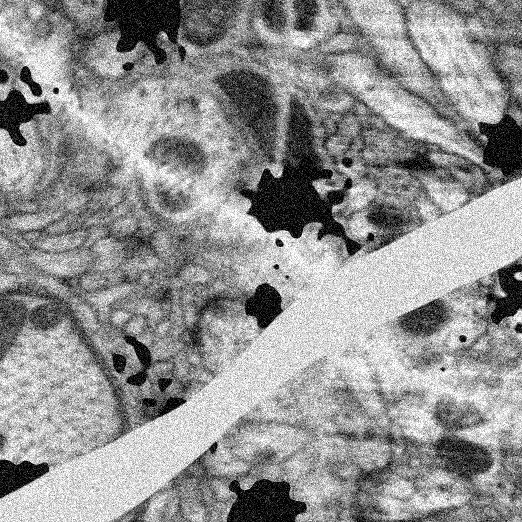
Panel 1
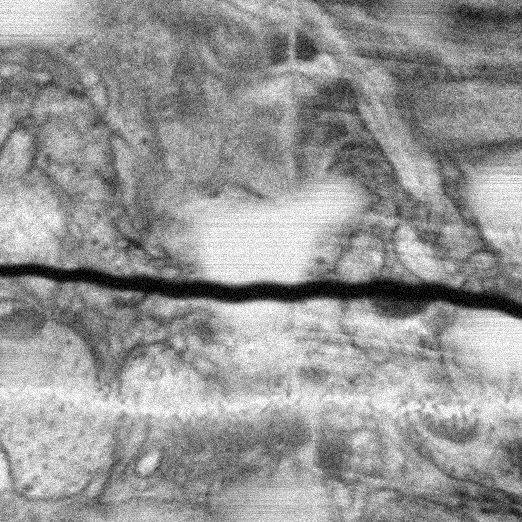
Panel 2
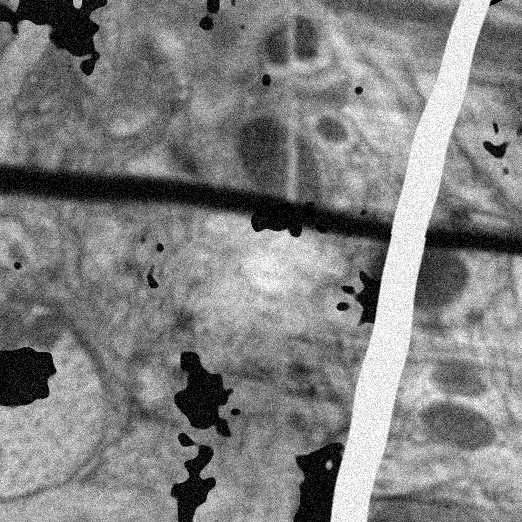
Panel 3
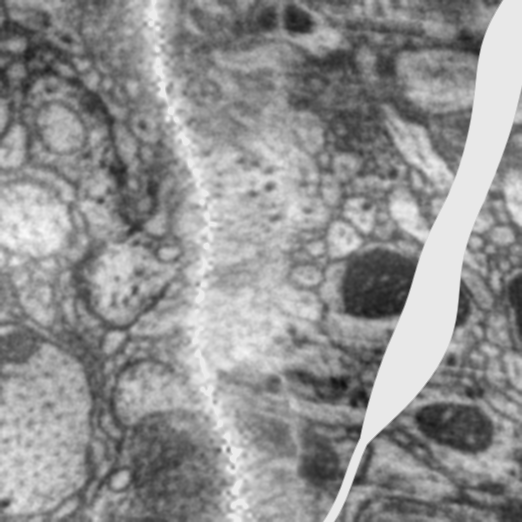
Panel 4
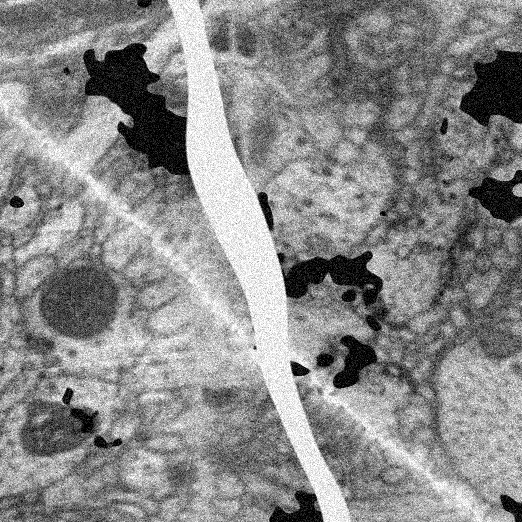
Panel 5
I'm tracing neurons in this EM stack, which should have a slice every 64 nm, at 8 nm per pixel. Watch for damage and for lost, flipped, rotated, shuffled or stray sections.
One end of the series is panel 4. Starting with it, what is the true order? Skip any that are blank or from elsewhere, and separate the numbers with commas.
4, 2, 5, 3, 1

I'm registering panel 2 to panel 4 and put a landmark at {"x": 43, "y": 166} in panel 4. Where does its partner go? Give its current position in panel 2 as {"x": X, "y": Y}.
{"x": 42, "y": 178}

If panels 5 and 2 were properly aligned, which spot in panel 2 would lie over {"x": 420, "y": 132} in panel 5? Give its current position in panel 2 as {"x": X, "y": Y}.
{"x": 116, "y": 151}

